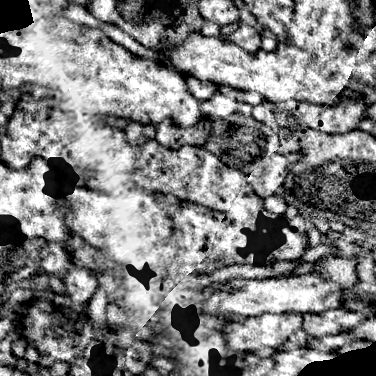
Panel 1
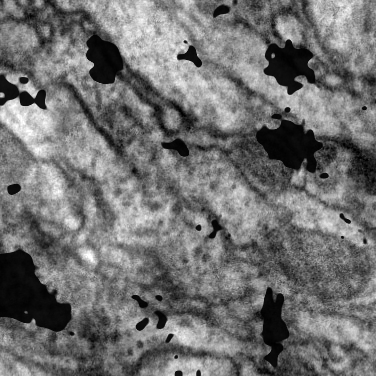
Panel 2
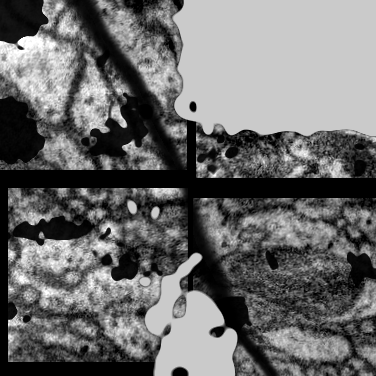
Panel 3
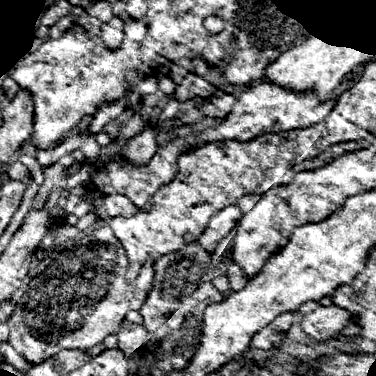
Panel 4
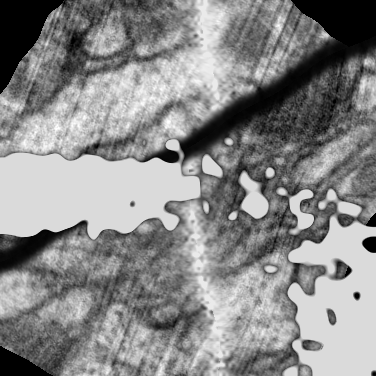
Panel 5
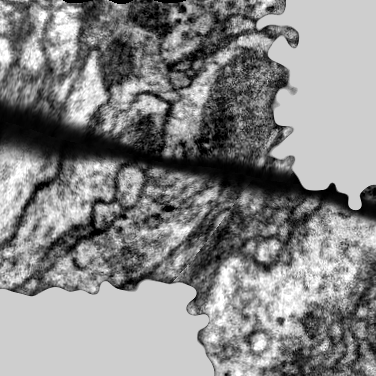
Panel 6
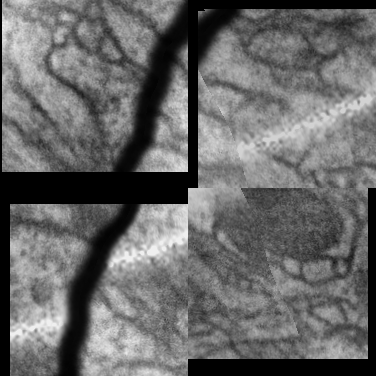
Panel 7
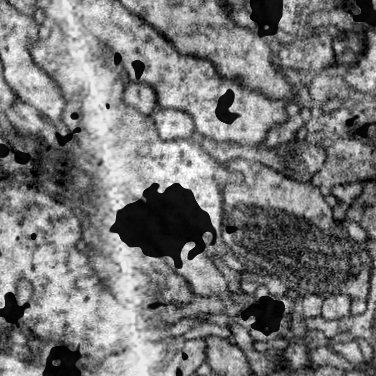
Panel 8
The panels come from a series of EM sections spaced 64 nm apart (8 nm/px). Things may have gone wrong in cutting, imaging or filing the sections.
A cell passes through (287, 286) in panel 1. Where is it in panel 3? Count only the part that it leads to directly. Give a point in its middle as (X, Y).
(138, 309)

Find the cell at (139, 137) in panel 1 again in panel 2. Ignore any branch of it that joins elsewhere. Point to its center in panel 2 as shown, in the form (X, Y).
(173, 119)

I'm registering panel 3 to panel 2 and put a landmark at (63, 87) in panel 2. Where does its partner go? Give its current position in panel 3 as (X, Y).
(86, 53)

